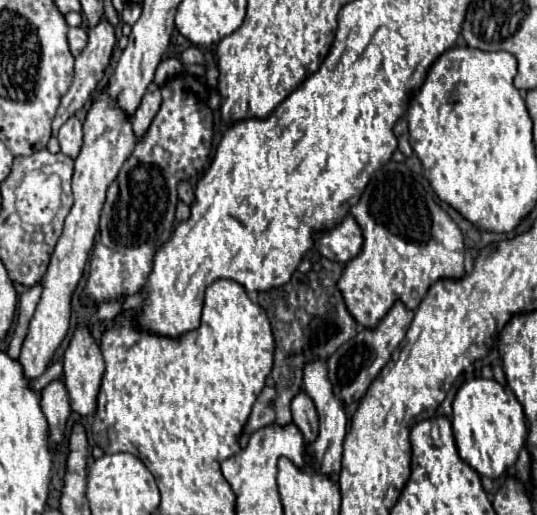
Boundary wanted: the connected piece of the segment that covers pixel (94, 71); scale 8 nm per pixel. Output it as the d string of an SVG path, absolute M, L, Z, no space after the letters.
M103 16L101 22L89 30L89 42L87 42L85 50L75 58L75 78L73 78L73 84L71 84L69 92L61 98L61 106L59 106L57 116L55 116L55 120L53 120L53 136L57 136L57 130L59 130L79 108L83 108L83 104L93 96L97 84L103 80L103 74L105 74L105 68L107 68L107 64L109 64L109 56L113 54L115 44L117 44L117 40L115 40L113 26L111 26L111 24L107 22L107 18Z

